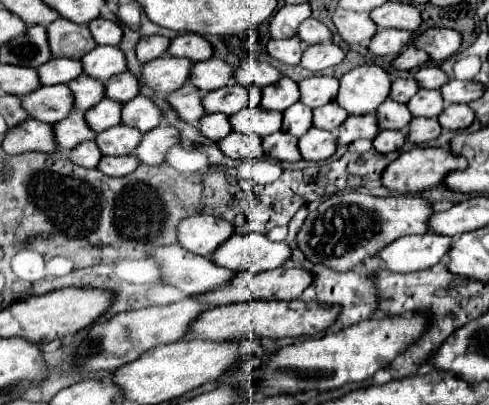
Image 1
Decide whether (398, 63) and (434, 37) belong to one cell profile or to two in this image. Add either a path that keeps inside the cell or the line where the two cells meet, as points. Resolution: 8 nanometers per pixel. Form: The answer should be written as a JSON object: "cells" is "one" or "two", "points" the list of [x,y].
{"cells":"two","points":[[410,43],[414,47],[416,47],[416,49],[421,49],[421,52],[426,52],[428,54],[430,63]]}

